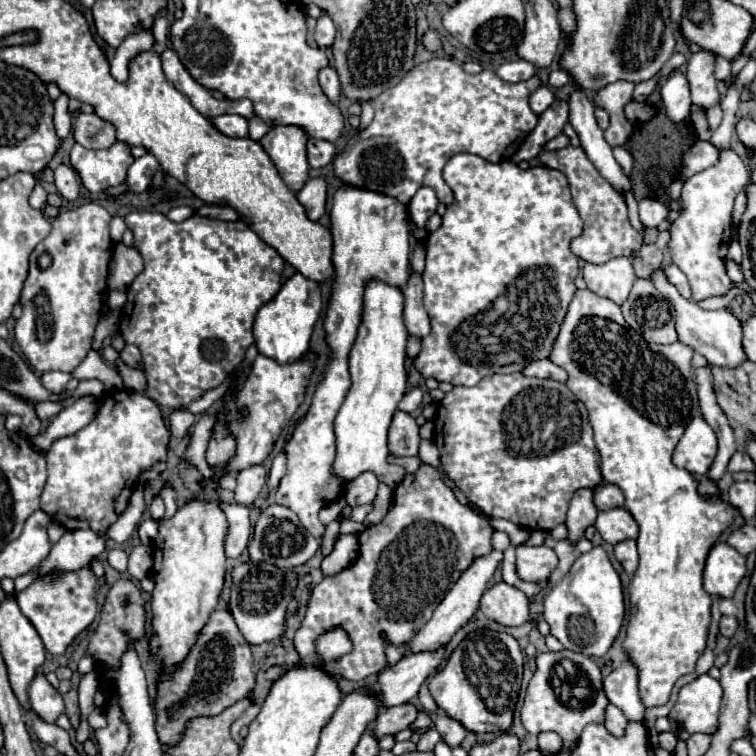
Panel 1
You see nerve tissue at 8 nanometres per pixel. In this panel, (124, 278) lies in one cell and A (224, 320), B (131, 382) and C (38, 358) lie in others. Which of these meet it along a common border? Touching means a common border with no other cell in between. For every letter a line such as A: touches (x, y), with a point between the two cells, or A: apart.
A: touches (143, 265)
B: apart
C: touches (108, 267)

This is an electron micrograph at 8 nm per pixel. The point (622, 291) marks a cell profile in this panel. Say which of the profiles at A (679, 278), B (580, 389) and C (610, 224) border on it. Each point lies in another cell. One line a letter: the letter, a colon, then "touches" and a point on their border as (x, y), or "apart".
A: apart
B: touches (601, 296)
C: touches (606, 261)

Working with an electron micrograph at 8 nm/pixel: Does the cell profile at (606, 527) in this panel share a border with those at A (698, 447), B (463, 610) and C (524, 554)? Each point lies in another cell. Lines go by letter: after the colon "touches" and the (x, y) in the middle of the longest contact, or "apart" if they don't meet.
A: apart
B: apart
C: apart

